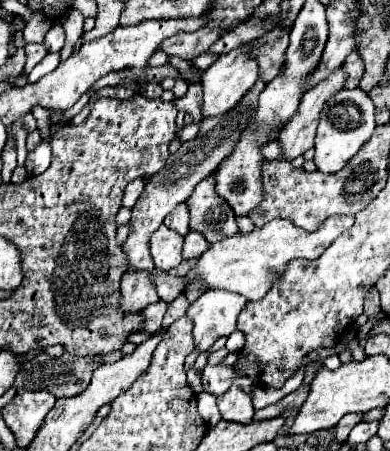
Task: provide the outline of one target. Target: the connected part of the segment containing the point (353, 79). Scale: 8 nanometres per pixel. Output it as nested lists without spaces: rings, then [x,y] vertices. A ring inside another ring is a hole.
[[[358,52],[348,54],[348,58],[344,60],[344,68],[346,68],[346,84],[344,88],[358,88],[358,82],[364,74],[364,64],[358,56]]]

